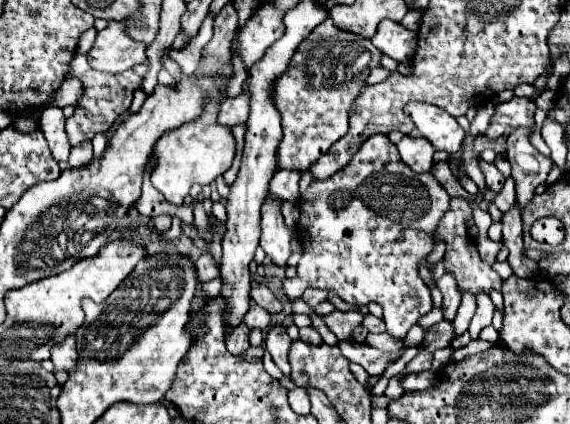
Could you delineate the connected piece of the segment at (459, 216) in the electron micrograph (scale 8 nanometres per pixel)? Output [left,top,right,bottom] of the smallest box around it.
[435,198,503,294]

